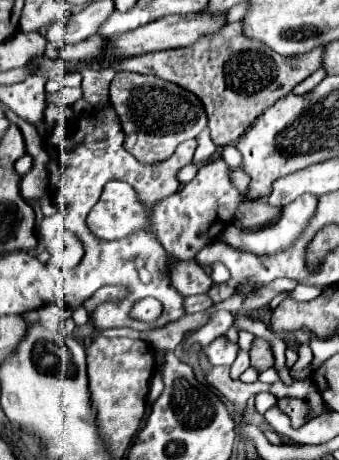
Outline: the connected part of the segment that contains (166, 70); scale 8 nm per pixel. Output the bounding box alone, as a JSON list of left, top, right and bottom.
[111,21,323,147]

